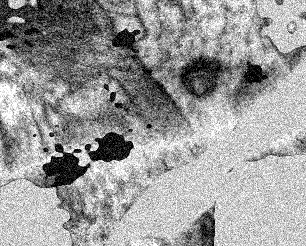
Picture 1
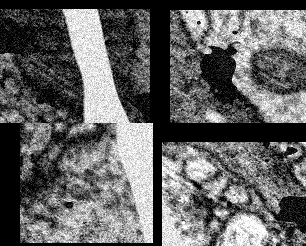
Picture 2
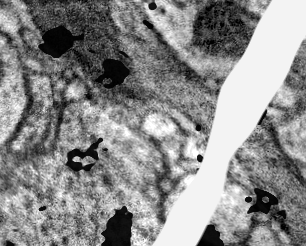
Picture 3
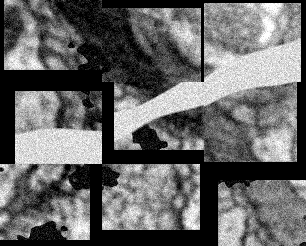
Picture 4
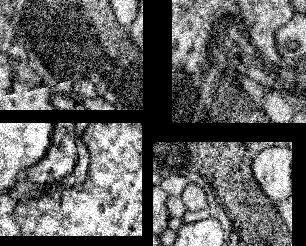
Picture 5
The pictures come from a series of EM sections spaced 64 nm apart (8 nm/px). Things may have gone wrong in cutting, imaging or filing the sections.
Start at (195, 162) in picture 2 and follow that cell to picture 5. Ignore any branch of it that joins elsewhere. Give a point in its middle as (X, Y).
(174, 185)

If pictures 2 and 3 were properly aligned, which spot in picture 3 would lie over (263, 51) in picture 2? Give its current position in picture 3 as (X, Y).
(207, 14)

